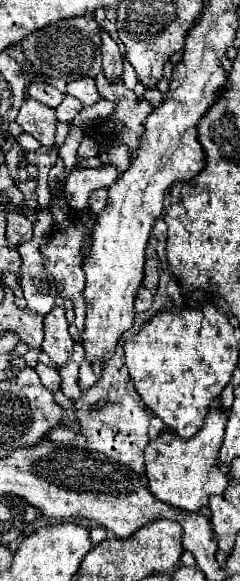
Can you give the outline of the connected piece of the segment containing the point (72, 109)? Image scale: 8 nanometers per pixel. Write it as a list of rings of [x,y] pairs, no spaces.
[[[65,95],[63,103],[57,107],[57,121],[65,121],[65,123],[71,123],[73,117],[83,109],[81,101],[75,99],[73,95]]]

